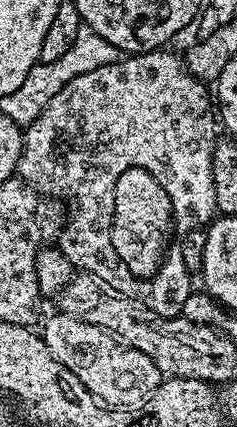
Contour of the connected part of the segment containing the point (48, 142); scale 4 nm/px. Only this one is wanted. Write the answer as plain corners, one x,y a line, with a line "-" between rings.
171,50
131,54
126,58
114,60
111,64
97,66
95,72
81,74
77,78
73,78
73,82
69,82
64,88
57,90
57,94
53,94
53,98
49,98
49,106
45,106
45,110
41,110
39,117
33,123
26,125
23,133
23,153
19,159
19,167
17,169
18,175
30,187
34,188
36,193
42,194
44,197
46,197
45,195
53,196
59,194
71,203
72,212
67,216
67,225
64,226
63,233
59,236
57,247
75,270
103,272
103,276
107,276
107,272
111,272
111,244
107,244
107,220
111,220
111,213
114,211
114,187
117,184
117,178
120,178
127,168
144,168
157,183
160,183
171,196
171,199
174,201
174,211
181,214
181,218
188,229
202,229
216,219
217,198
215,197
215,187
213,186
213,162
211,159
215,153
215,145
217,143
217,135
215,136
217,112
213,107
213,96
212,93
211,96
207,93
208,85
204,81
197,79
192,72
187,71
187,65
180,57
178,60
173,53
167,51

